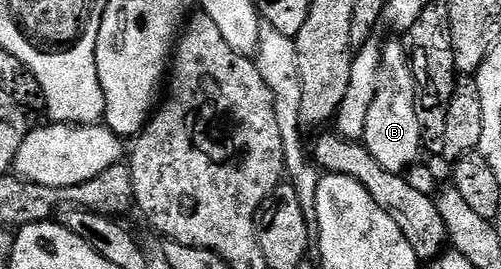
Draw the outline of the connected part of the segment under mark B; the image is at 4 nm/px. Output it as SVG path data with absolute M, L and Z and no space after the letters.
M397 40L386 43L381 50L381 81L375 94L375 102L371 102L371 110L367 113L367 126L363 141L365 149L383 166L398 174L418 163L422 155L423 145L419 130L419 114L417 113L417 87L413 77L413 66L409 62L406 45Z

